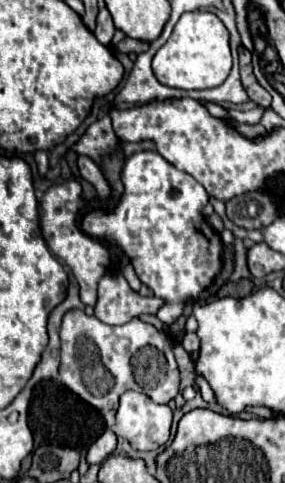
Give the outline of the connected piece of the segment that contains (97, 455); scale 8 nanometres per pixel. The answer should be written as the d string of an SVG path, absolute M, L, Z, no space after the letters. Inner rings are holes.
M104 432L88 450L88 464L102 464L112 452L116 450L116 434L114 432Z

